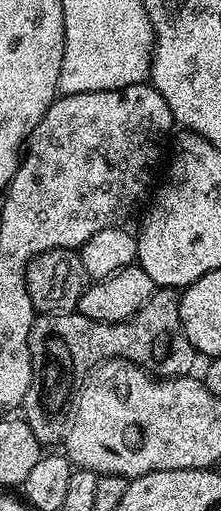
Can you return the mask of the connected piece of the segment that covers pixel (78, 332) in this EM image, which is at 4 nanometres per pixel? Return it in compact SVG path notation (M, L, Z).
M158 288L150 296L150 300L134 316L124 322L106 324L98 320L90 320L79 312L70 314L37 314L30 328L30 352L32 353L32 383L30 392L26 392L22 417L30 424L34 436L38 436L41 447L56 448L66 438L66 414L64 405L71 403L77 397L86 379L95 371L96 367L114 358L126 358L143 366L148 373L162 378L187 378L198 361L196 350L186 340L186 332L182 328L180 315L180 294L172 288Z

